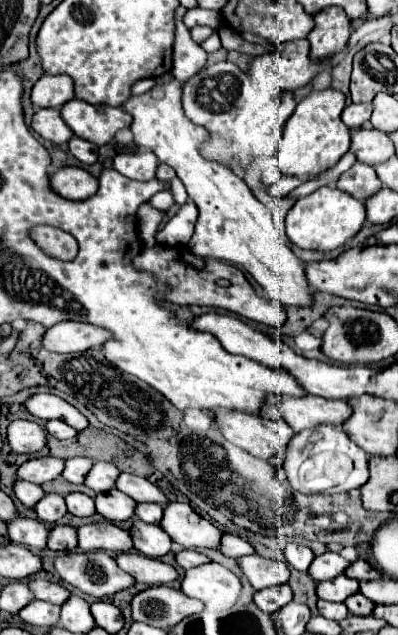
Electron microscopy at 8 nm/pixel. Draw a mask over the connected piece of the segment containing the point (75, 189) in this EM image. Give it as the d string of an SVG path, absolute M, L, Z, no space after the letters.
M61 167L53 175L49 175L51 189L71 201L89 199L97 191L97 179L81 167Z

